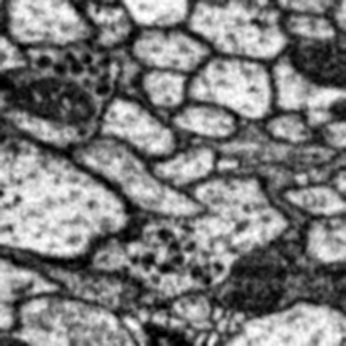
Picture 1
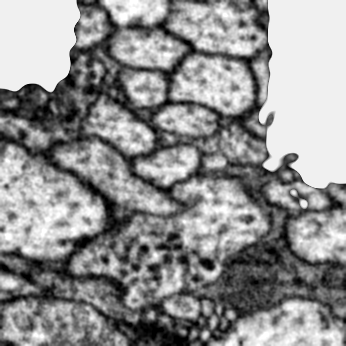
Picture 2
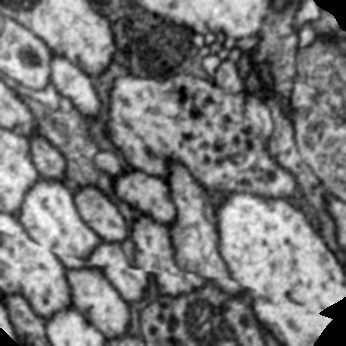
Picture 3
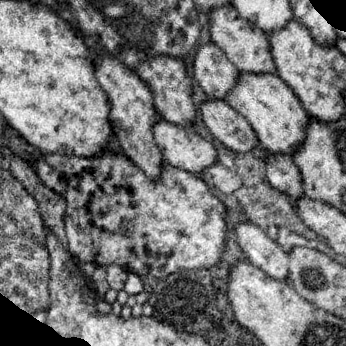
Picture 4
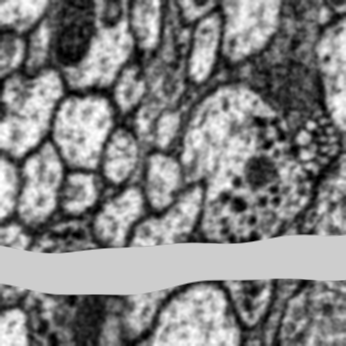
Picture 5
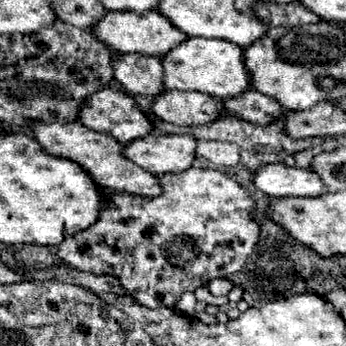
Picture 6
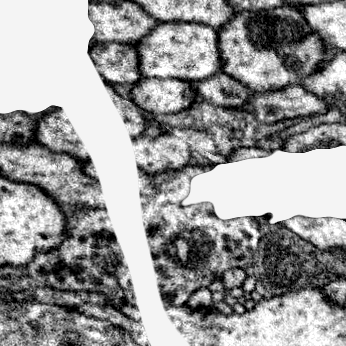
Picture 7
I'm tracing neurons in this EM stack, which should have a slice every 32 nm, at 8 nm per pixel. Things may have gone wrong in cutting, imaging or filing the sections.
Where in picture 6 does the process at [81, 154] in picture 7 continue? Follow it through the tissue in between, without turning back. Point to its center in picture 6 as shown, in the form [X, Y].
[109, 111]

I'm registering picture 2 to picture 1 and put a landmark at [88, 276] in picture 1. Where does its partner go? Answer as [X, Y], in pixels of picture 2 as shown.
[78, 277]

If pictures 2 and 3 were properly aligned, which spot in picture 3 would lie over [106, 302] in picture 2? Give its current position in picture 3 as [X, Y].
[281, 134]

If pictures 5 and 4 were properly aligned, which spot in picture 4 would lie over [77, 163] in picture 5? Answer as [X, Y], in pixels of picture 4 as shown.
[238, 81]

